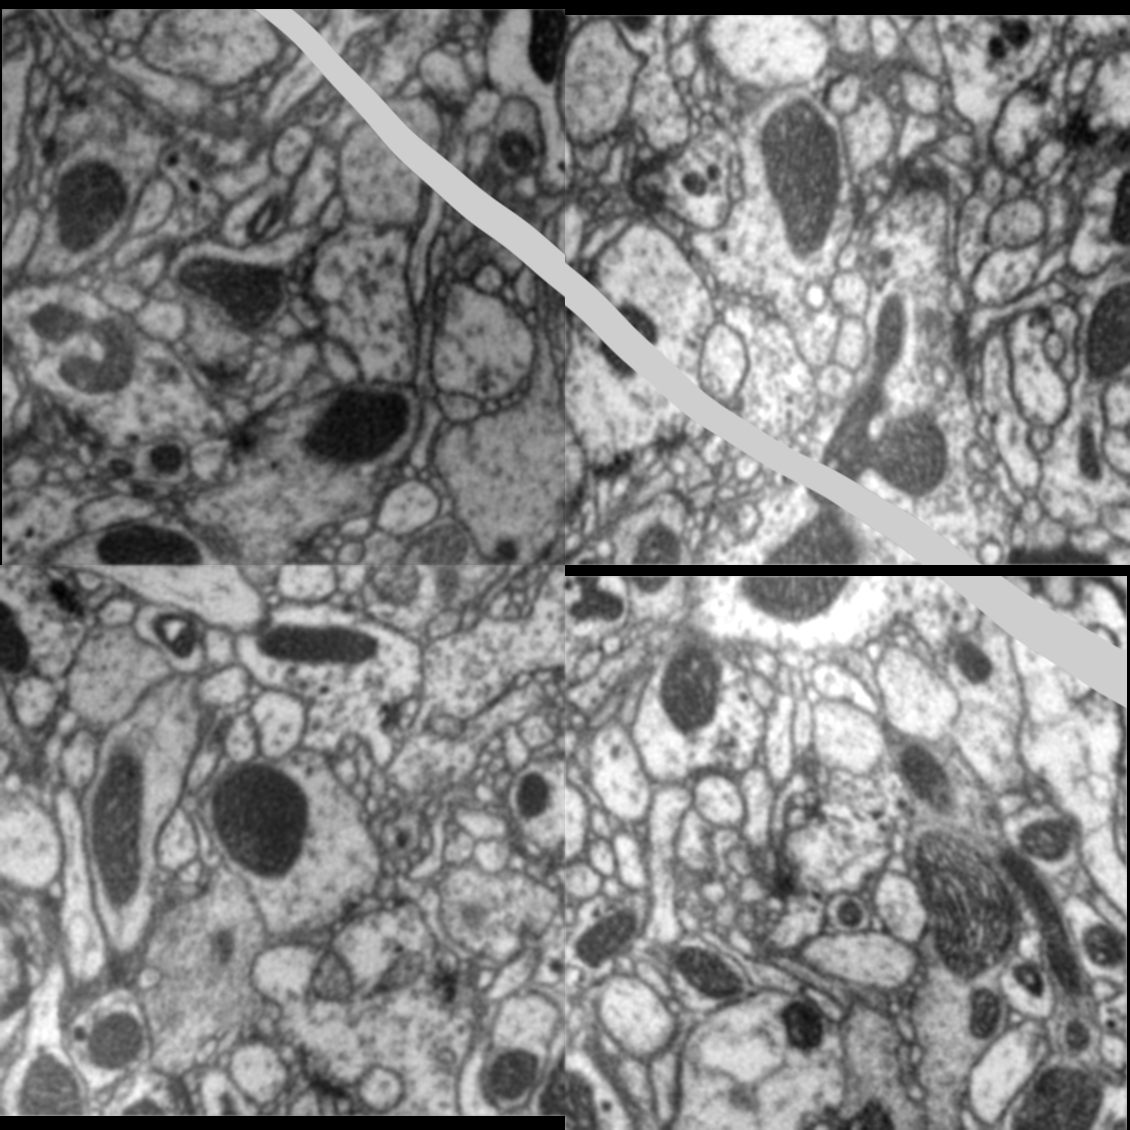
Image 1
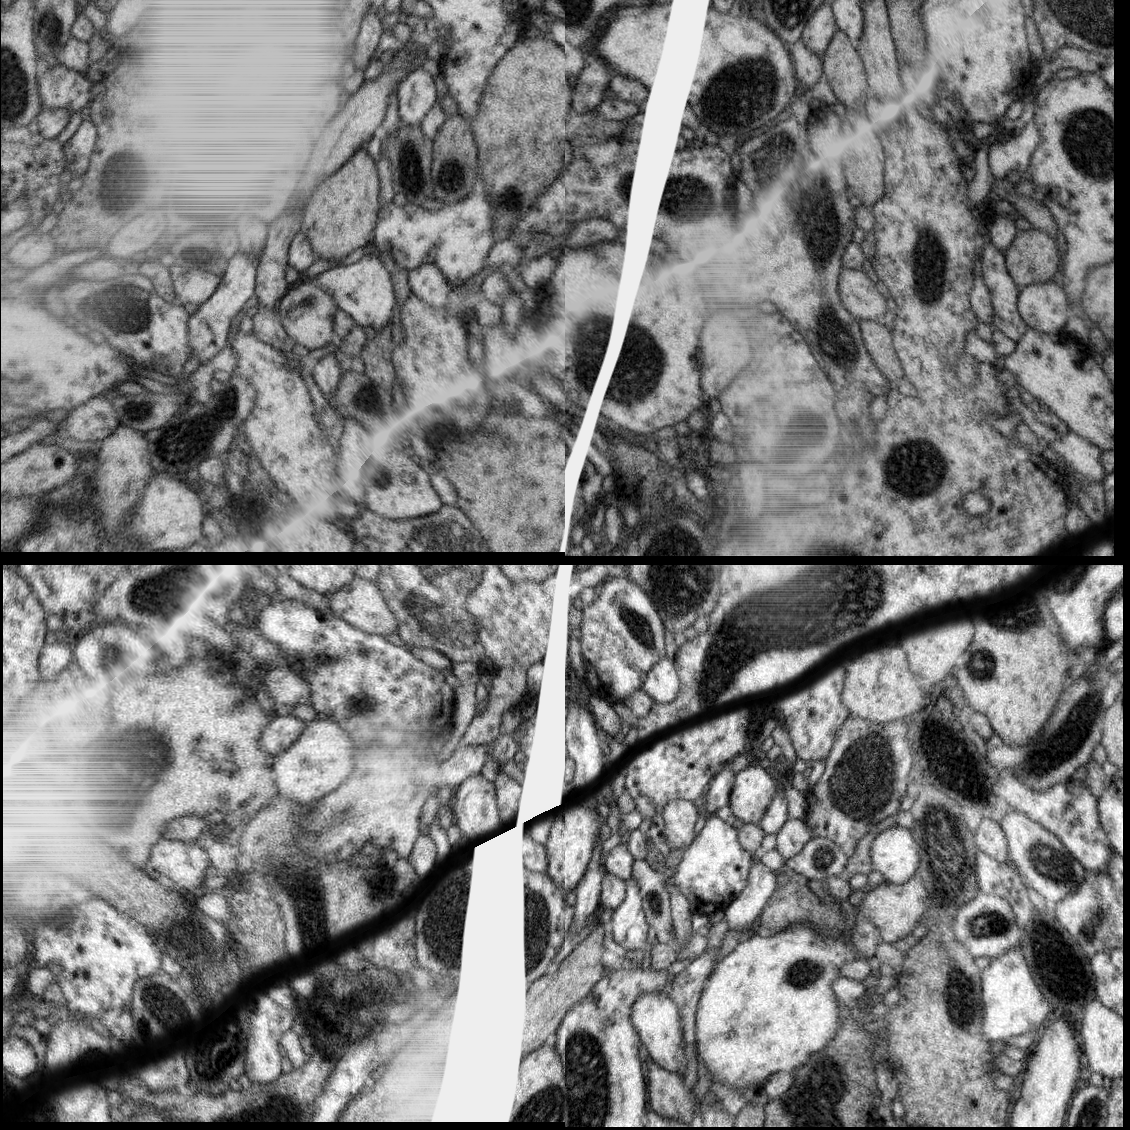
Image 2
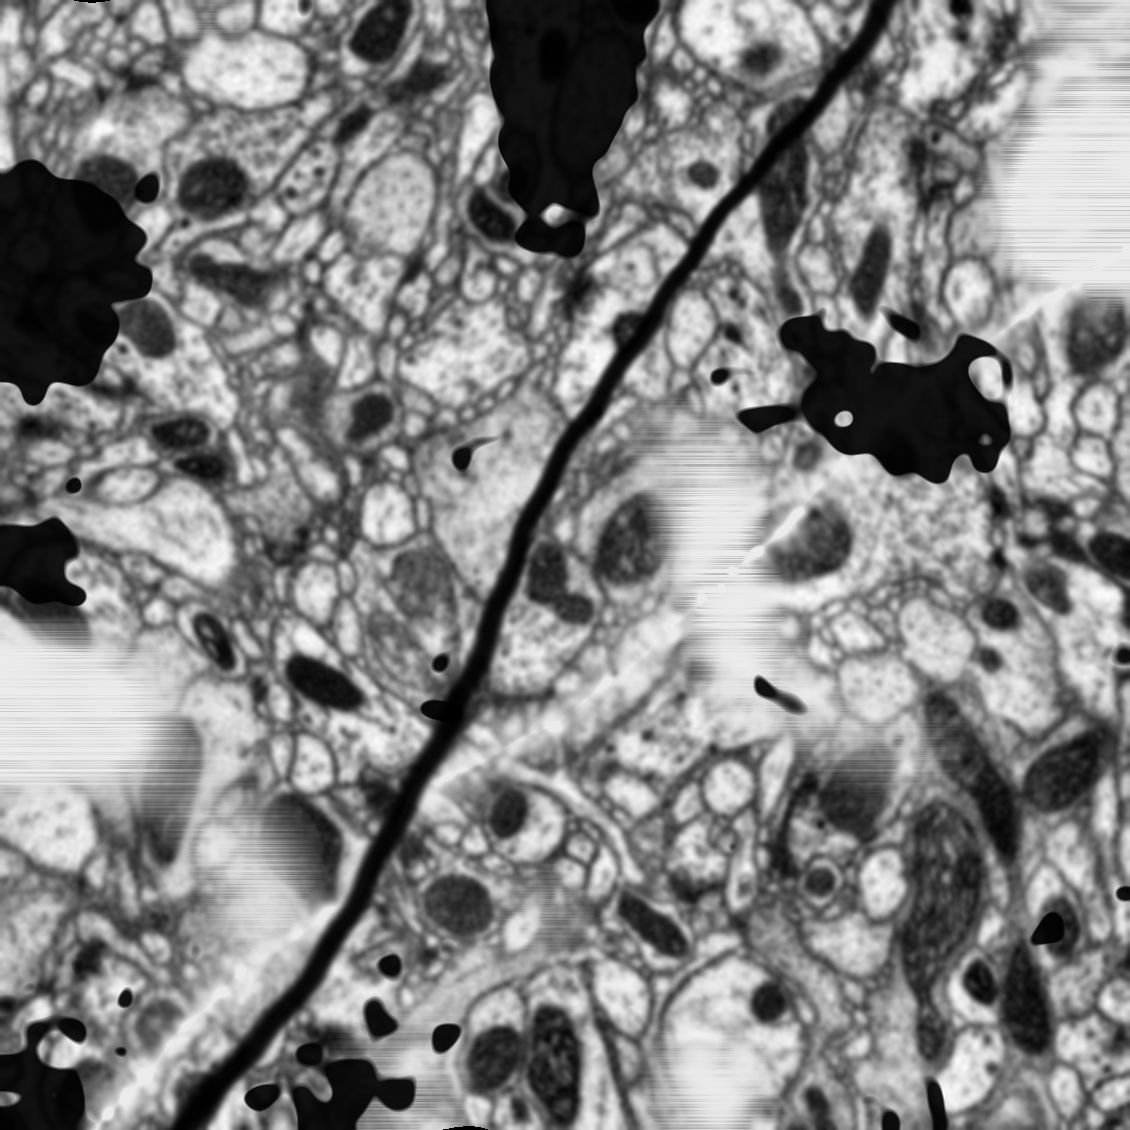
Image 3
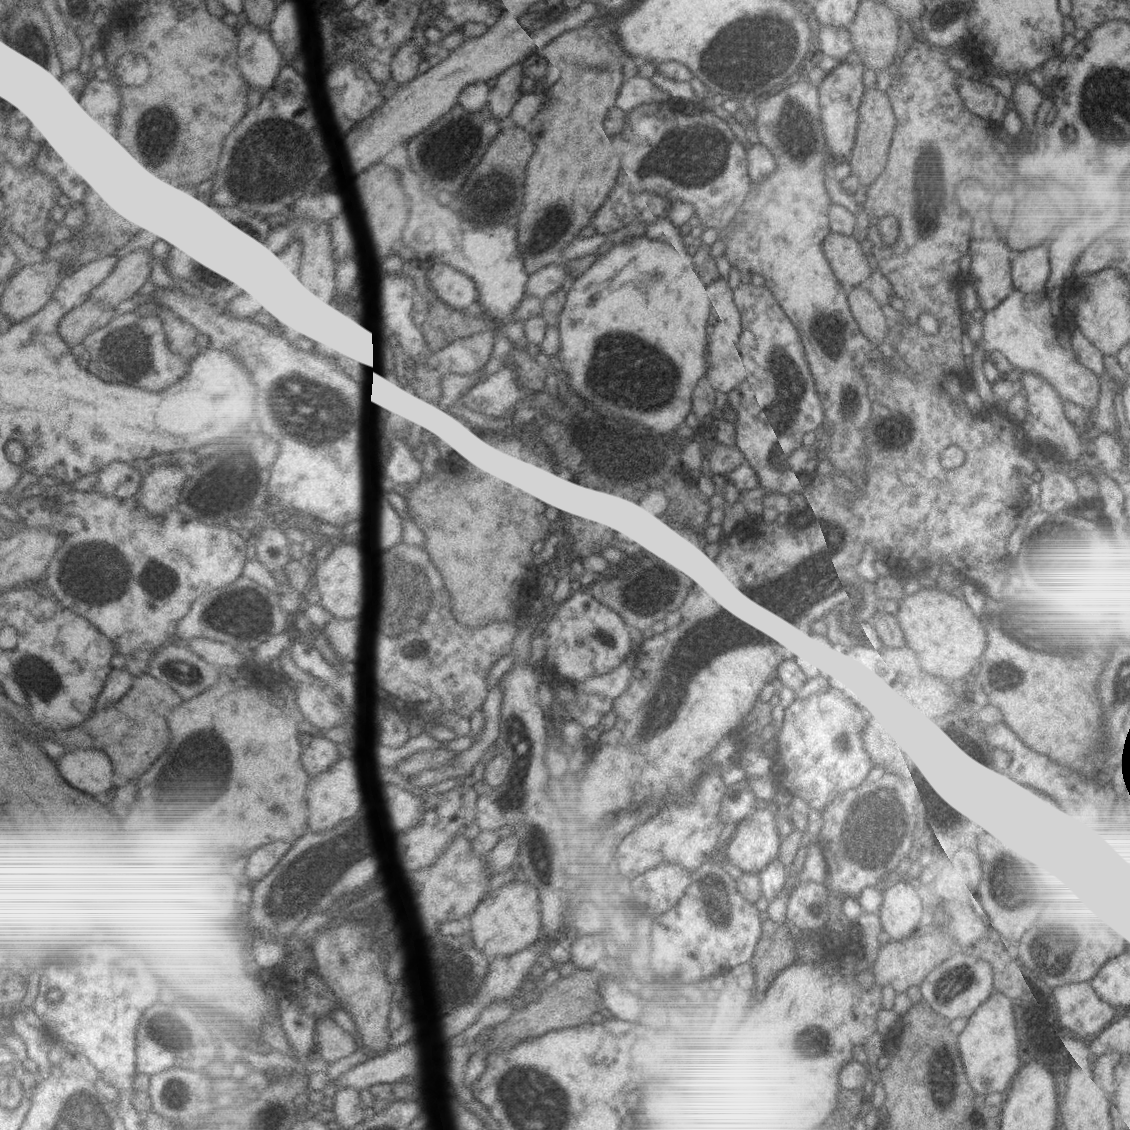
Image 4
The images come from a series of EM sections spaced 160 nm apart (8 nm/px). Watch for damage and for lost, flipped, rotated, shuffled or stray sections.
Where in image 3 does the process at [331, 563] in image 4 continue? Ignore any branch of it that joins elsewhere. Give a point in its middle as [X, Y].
[314, 594]

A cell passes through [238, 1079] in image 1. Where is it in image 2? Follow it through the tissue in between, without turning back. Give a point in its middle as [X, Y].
[267, 1018]

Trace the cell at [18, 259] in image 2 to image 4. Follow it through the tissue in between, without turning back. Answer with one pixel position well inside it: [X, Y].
[32, 287]

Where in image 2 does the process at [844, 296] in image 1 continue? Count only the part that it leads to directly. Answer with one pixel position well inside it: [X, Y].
[861, 298]

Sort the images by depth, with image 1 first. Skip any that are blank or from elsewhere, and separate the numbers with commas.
1, 3, 2, 4

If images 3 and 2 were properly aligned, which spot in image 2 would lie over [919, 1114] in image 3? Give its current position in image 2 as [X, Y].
[949, 1065]

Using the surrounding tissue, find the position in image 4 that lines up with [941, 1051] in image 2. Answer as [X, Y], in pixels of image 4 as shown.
[918, 1112]

